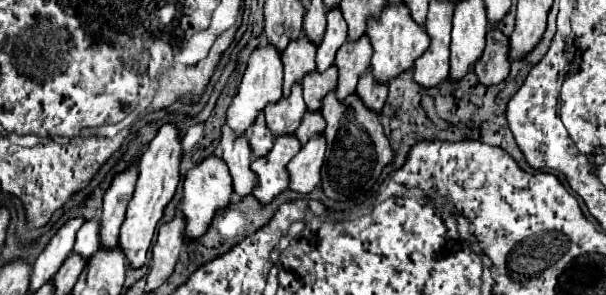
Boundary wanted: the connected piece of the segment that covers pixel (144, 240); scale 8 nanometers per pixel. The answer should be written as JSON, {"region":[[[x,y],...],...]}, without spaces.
{"region":[[[166,123],[158,129],[156,137],[150,141],[148,149],[144,151],[140,159],[140,177],[136,183],[134,197],[128,205],[126,219],[120,229],[120,247],[124,249],[128,263],[132,267],[142,267],[146,263],[146,253],[152,243],[152,235],[156,229],[156,223],[160,221],[166,203],[174,197],[176,187],[180,183],[180,161],[182,161],[182,137],[180,129],[174,123]]]}

